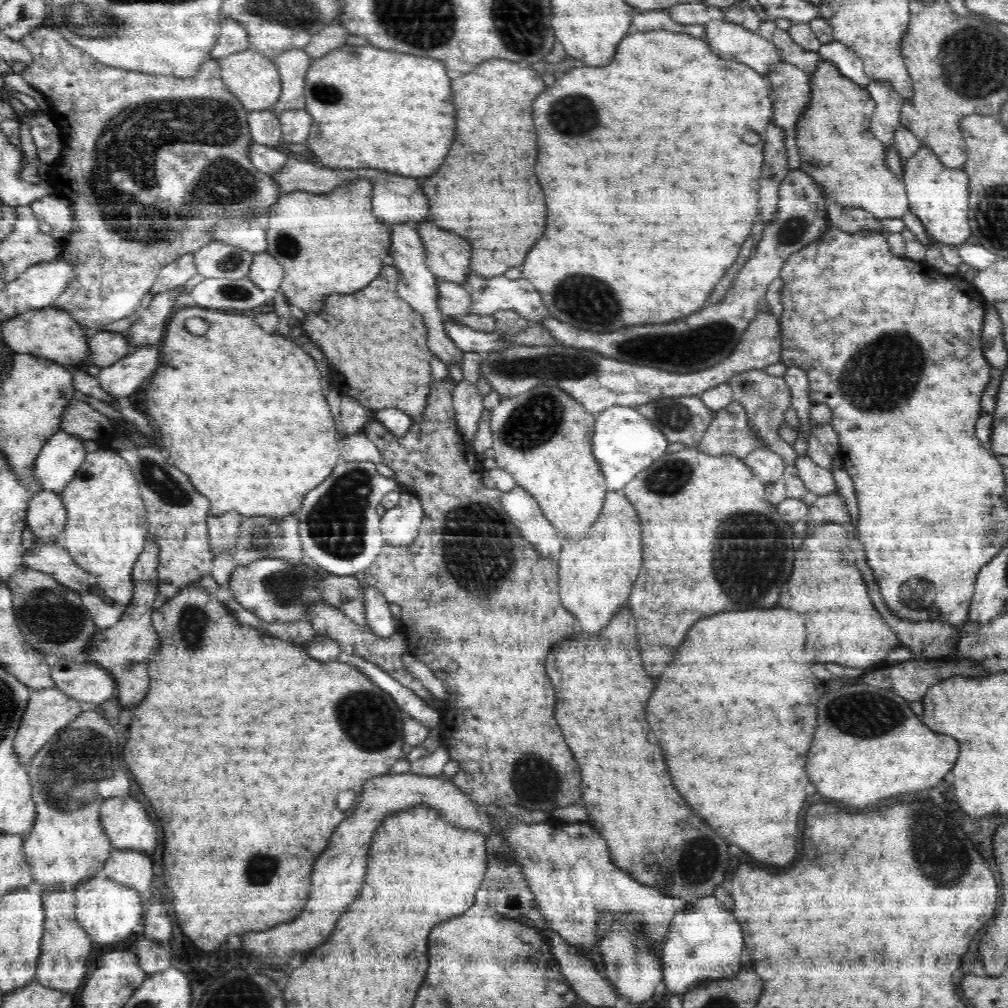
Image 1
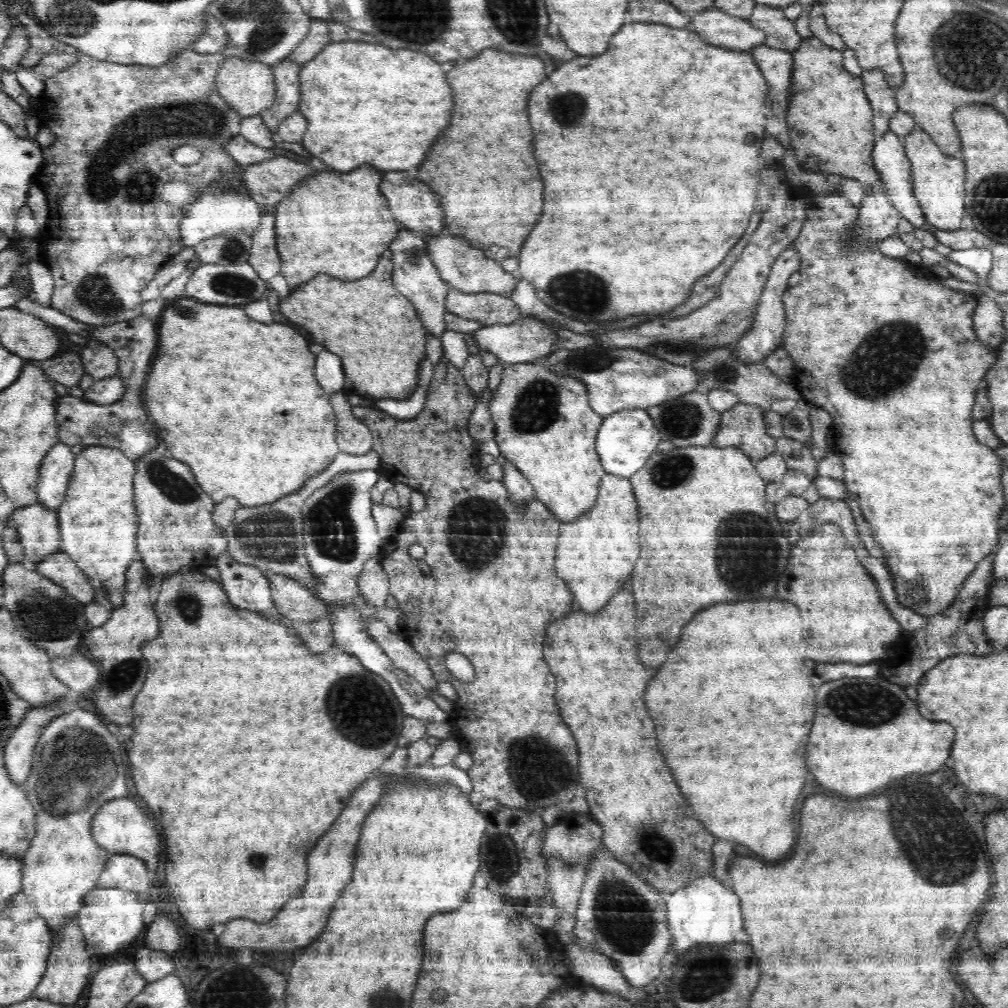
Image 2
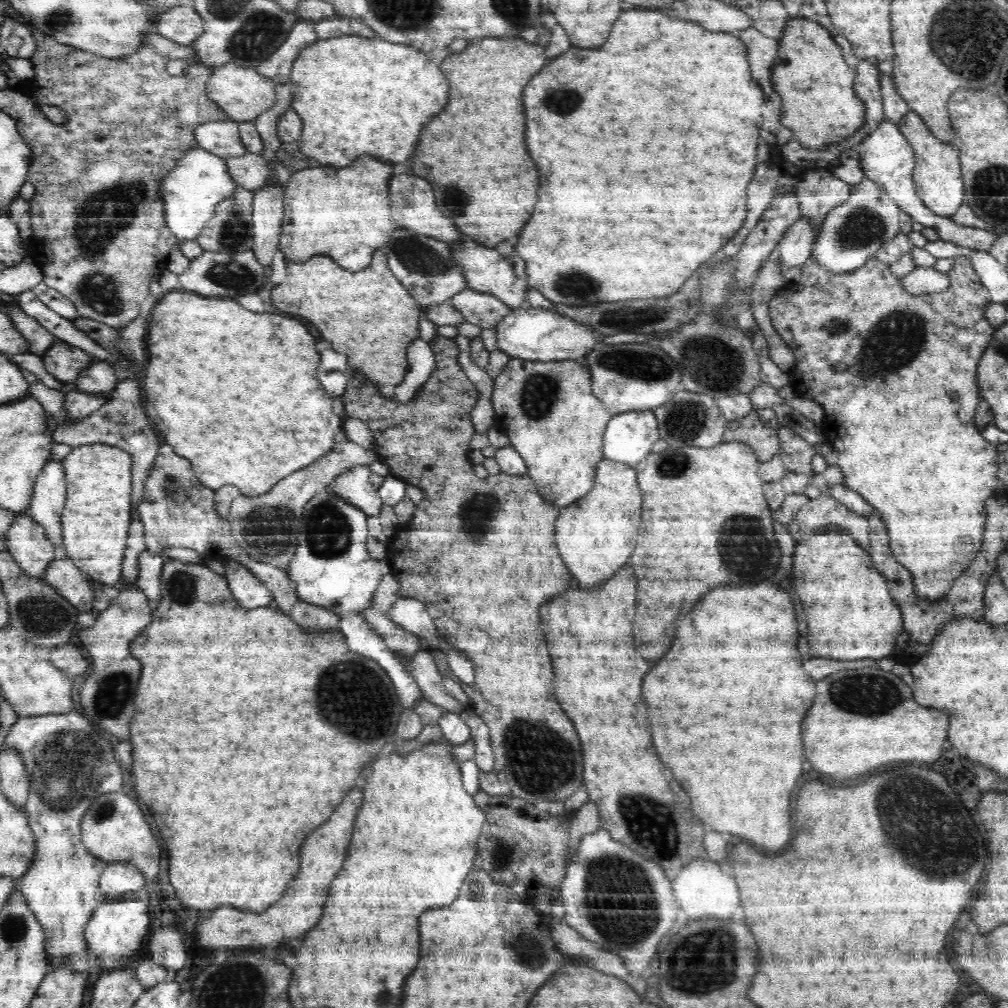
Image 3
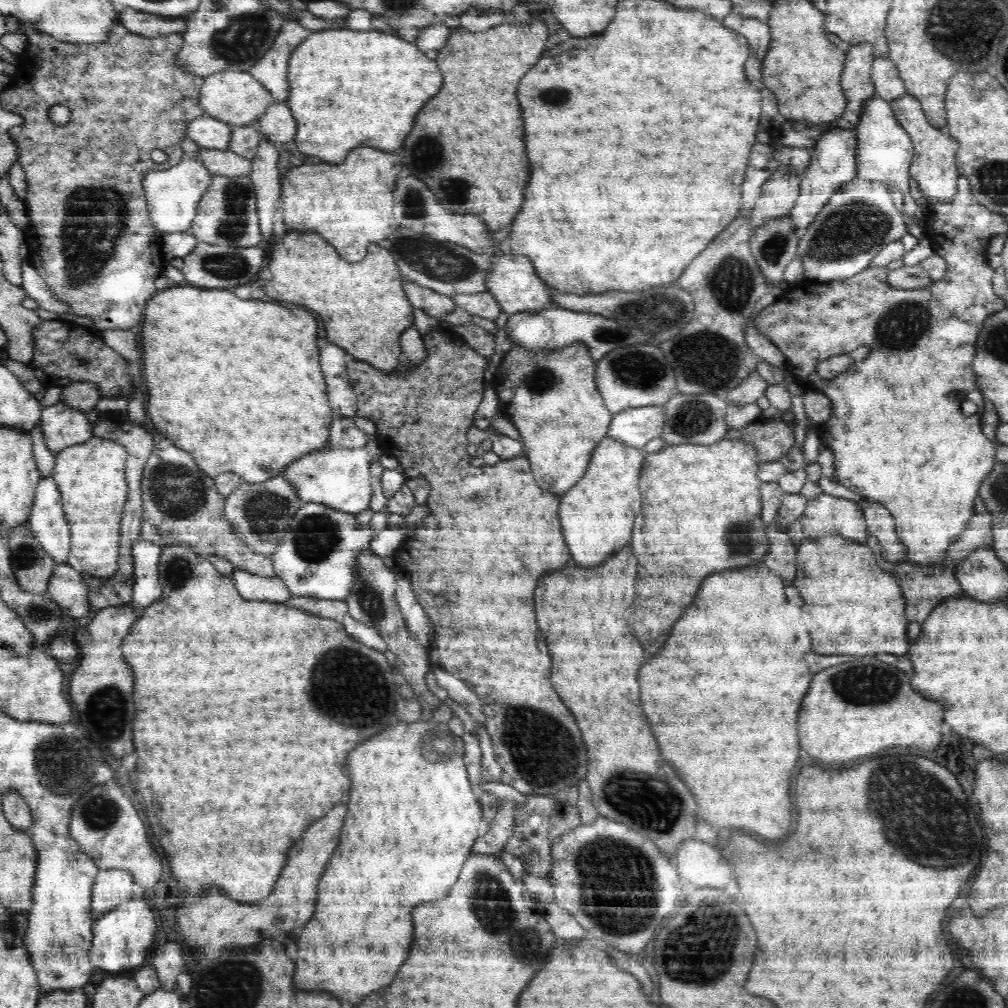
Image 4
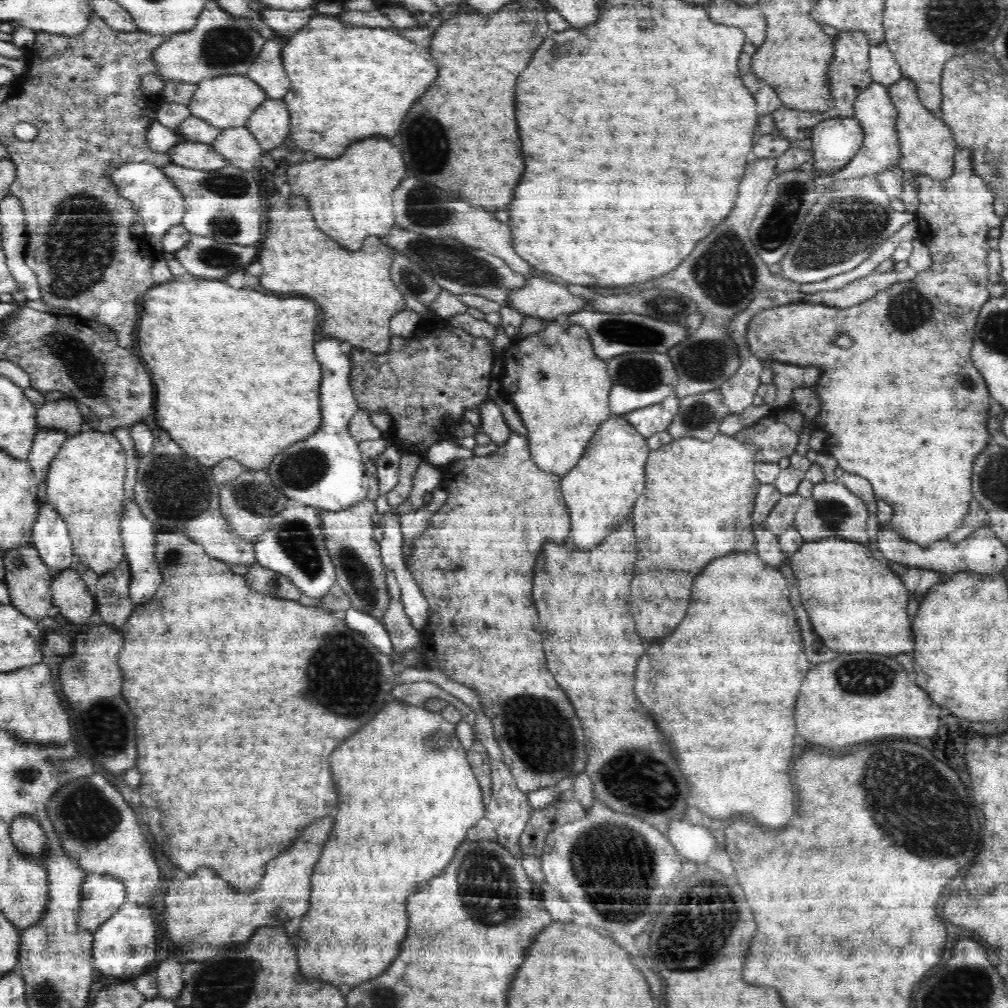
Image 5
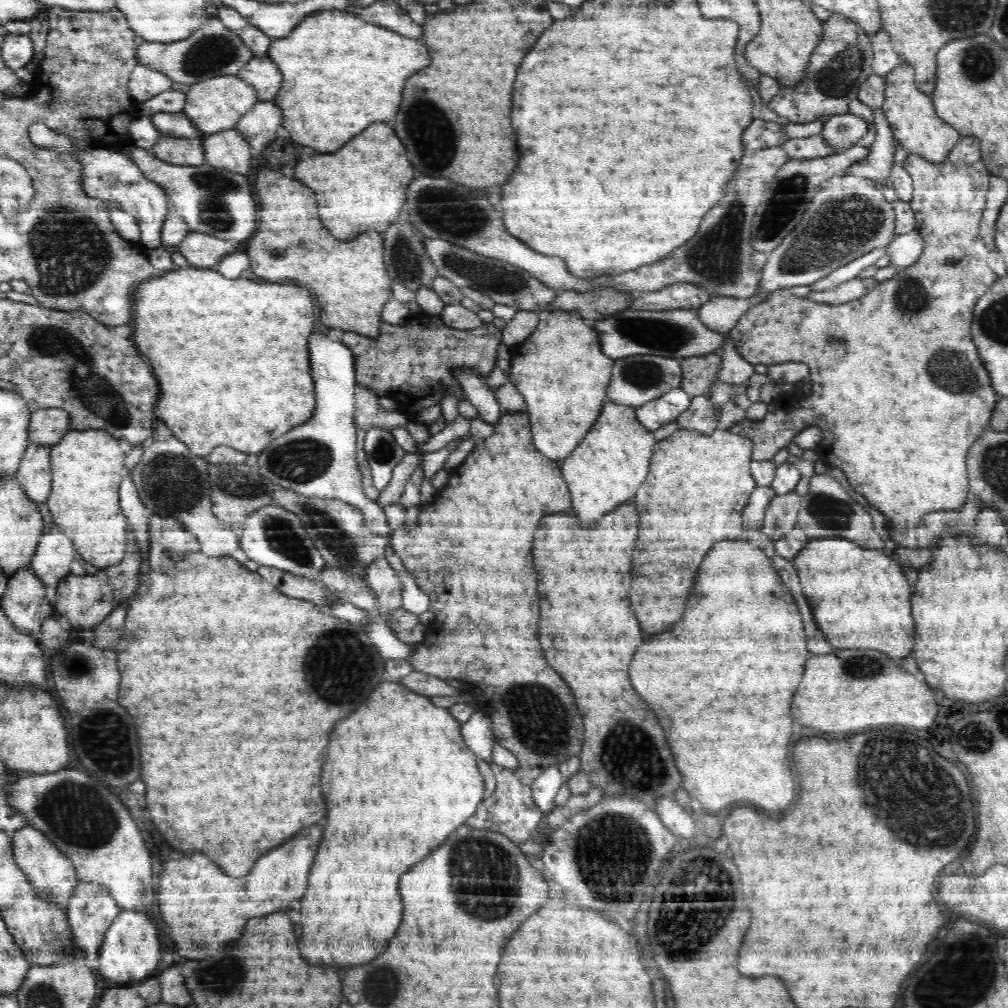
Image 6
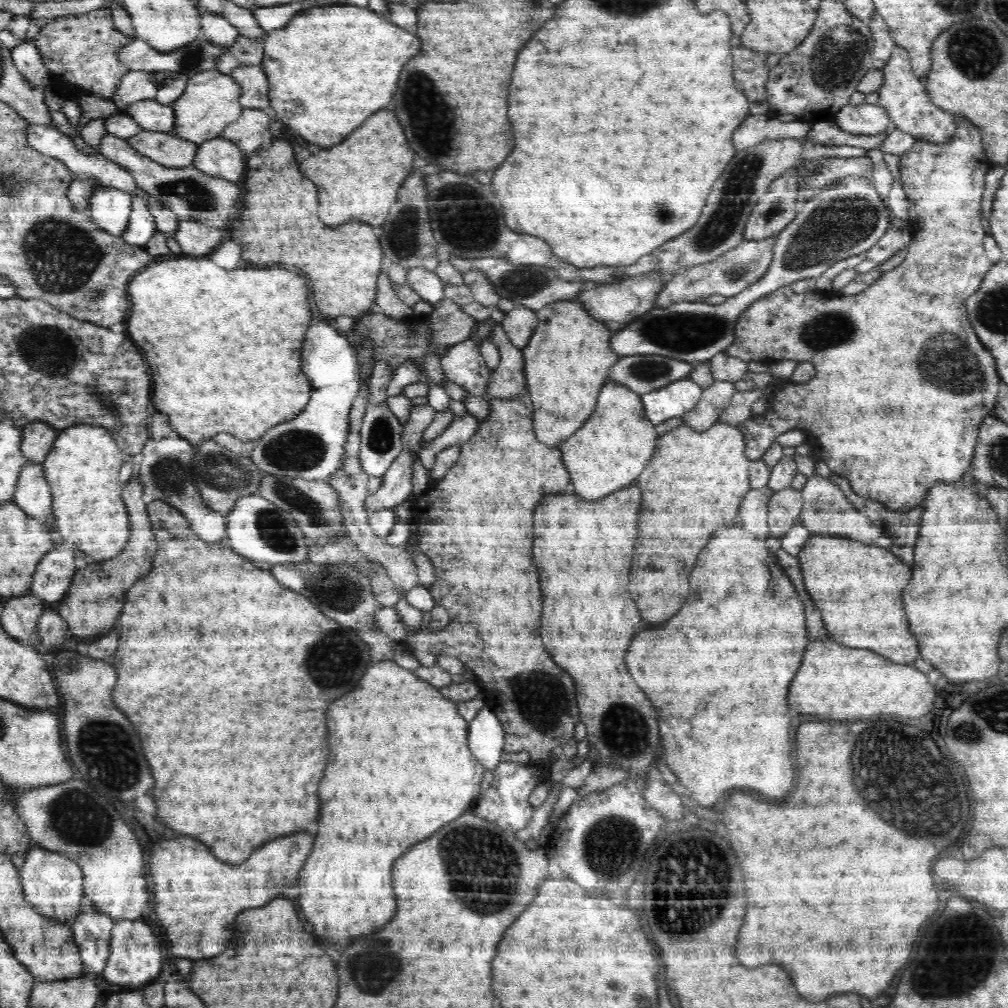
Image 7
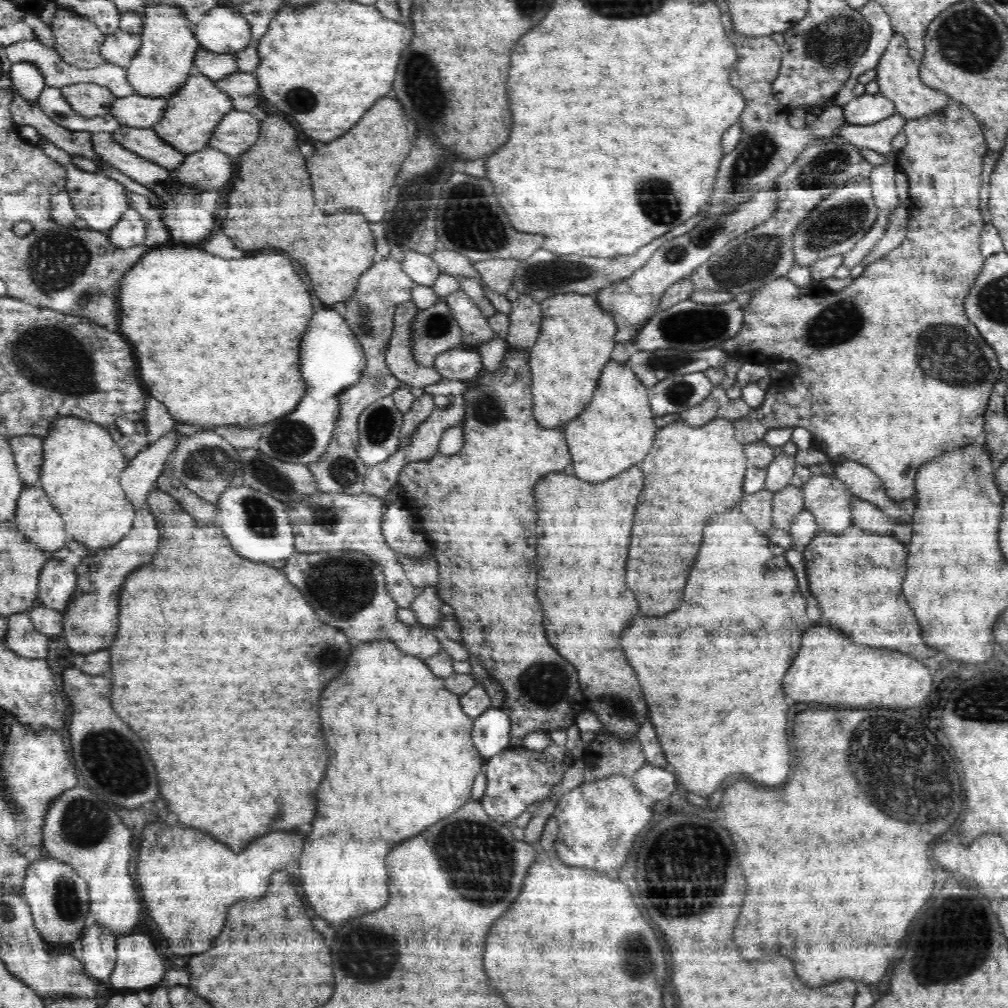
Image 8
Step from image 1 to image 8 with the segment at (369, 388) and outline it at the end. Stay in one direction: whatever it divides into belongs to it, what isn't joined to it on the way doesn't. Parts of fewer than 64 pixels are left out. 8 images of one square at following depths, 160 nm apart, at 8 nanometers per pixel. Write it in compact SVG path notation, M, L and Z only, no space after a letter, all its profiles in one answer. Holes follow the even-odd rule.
M268 116L262 122L258 142L239 158L238 178L228 194L228 218L222 222L223 233L240 250L272 248L298 260L312 282L314 294L328 308L349 297L364 270L378 259L369 222L352 208L330 214L316 208L304 156L298 148L298 134L278 116Z

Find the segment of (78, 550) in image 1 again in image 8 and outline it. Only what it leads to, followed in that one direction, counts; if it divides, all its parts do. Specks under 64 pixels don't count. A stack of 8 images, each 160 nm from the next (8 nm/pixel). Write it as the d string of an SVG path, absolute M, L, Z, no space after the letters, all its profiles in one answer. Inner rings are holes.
M58 417L49 424L44 443L43 462L38 484L42 486L54 508L66 522L69 539L86 545L91 552L102 553L108 547L120 542L132 530L135 508L120 488L120 472L126 468L126 457L107 429L91 421L76 417Z

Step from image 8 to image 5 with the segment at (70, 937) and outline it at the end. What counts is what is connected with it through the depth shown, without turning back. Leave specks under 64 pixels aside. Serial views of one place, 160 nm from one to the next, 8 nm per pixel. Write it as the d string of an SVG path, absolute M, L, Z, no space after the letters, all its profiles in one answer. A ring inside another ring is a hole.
M22 816L22 818L10 820L9 825L11 839L16 845L16 850L46 867L50 840L47 840L47 833L40 827L40 823Z

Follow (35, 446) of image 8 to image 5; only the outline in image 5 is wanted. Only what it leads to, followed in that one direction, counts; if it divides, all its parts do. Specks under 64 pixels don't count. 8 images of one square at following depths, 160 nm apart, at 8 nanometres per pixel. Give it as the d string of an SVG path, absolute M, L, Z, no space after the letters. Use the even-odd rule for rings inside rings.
M58 399L47 402L37 410L37 428L58 430L67 436L82 431L84 420L81 419L80 409L70 399Z

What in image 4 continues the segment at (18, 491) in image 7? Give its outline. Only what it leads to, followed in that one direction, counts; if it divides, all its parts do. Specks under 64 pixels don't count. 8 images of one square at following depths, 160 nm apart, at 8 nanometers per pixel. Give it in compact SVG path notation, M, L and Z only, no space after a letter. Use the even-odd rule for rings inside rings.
M60 401L42 408L40 425L47 448L57 454L93 436L88 411L71 410Z

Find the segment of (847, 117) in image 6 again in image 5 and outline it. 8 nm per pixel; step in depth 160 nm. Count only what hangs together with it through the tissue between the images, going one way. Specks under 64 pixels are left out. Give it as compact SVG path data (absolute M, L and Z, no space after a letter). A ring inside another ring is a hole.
M853 116L832 118L811 128L813 170L818 175L832 175L844 169L863 148L863 127Z

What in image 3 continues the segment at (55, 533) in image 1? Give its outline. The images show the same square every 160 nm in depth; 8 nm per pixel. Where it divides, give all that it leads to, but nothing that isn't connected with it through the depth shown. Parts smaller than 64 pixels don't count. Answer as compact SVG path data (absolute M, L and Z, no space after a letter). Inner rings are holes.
M27 512L15 514L6 539L9 553L24 574L42 580L47 566L56 558L56 550L40 523Z

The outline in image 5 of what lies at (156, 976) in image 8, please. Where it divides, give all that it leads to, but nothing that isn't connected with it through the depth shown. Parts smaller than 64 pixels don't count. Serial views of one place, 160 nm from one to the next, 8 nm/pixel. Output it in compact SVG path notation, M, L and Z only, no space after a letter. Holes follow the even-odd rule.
M126 901L93 932L92 966L110 976L136 976L156 958L156 922L150 908Z

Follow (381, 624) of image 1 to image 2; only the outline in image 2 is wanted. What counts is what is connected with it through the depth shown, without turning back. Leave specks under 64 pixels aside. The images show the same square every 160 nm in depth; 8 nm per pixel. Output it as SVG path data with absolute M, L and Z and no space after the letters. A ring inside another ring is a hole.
M378 557L368 560L357 578L361 598L372 608L386 608L389 580Z

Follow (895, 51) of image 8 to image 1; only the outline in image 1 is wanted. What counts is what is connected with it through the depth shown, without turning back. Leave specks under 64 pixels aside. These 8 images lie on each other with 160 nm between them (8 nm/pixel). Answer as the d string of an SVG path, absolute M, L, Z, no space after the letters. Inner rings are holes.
M922 145L908 161L904 162L905 191L912 211L924 225L926 232L953 248L966 243L971 236L969 223L969 176L964 169L948 169L936 156L931 146Z

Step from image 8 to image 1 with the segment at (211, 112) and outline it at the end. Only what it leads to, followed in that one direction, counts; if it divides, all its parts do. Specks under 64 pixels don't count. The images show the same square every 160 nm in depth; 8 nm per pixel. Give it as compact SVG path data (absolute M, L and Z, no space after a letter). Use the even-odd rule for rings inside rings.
M244 50L218 59L221 79L228 91L242 103L248 112L271 109L281 94L281 80L276 63L256 51Z

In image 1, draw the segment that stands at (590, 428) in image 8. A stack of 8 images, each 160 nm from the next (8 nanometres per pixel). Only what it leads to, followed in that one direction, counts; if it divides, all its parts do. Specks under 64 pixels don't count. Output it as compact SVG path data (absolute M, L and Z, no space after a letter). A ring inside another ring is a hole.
M608 489L605 493L603 508L600 516L593 522L594 526L584 540L572 540L564 544L560 552L560 600L564 600L564 608L572 612L580 628L588 628L588 634L600 632L610 622L612 612L626 606L630 598L632 584L636 582L638 570L642 566L642 538L640 538L640 520L636 516L635 506L627 499L623 489Z

